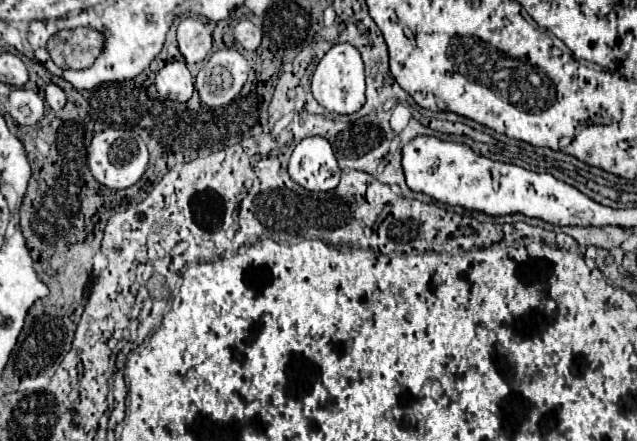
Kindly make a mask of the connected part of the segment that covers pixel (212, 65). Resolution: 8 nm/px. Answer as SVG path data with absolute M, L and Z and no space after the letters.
M224 48L214 52L196 76L200 100L210 108L230 104L240 94L248 72L250 66L238 50Z

